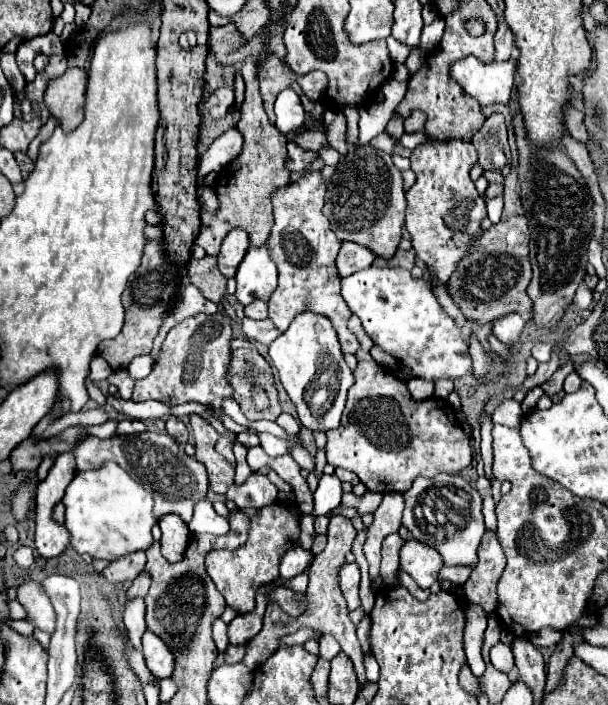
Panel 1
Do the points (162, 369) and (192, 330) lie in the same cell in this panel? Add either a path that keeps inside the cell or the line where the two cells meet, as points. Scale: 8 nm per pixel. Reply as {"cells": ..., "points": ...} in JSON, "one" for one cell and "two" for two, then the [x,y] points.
{"cells":"one","points":[[183,339]]}

